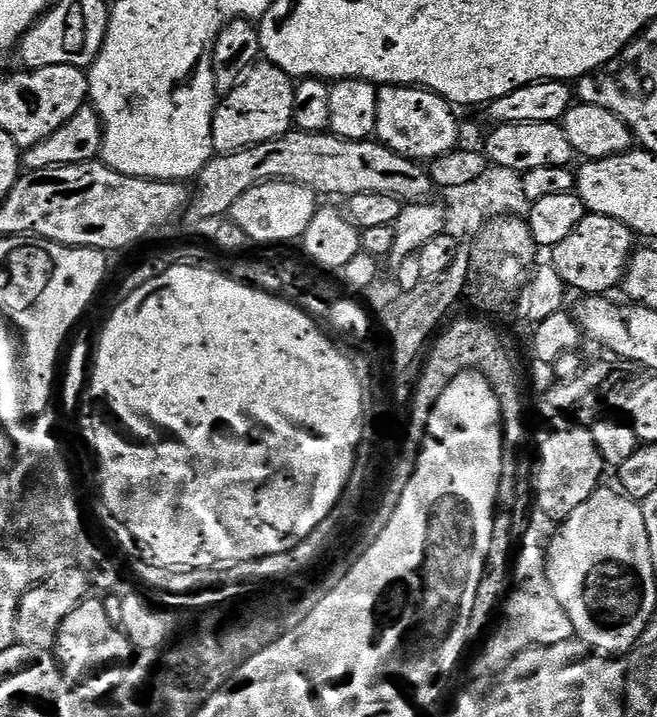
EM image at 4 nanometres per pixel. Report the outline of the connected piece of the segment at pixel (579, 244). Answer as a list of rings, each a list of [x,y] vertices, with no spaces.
[[[586,214],[567,238],[550,249],[550,263],[572,292],[602,296],[611,293],[611,288],[621,287],[628,260],[637,244],[637,237],[622,222],[602,214]]]

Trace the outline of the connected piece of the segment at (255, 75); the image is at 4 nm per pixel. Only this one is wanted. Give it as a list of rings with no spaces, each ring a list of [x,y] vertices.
[[[257,62],[252,65],[244,81],[217,103],[216,113],[212,115],[212,147],[220,154],[253,148],[262,142],[270,142],[274,138],[285,136],[287,132],[293,131],[295,119],[296,84],[293,77],[287,76],[276,64]]]

